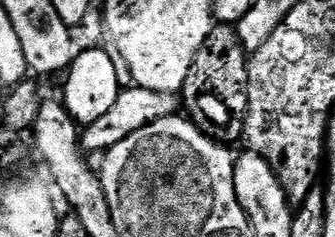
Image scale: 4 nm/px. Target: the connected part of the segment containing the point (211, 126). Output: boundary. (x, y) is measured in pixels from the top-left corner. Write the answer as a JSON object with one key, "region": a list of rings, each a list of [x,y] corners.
{"region":[[[216,25],[208,33],[208,37],[204,37],[204,45],[200,45],[192,61],[192,69],[188,69],[188,77],[180,92],[185,110],[186,107],[190,110],[188,118],[207,137],[220,144],[233,144],[234,119],[226,111],[214,111],[214,106],[217,105],[218,99],[238,99],[239,104],[246,104],[249,68],[248,52],[242,48],[237,30],[230,25]]]}

